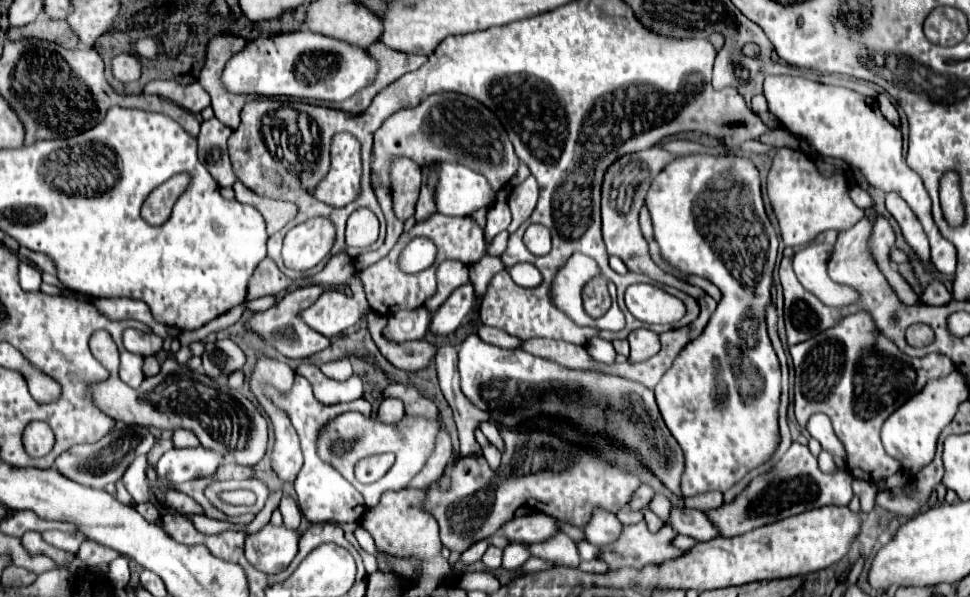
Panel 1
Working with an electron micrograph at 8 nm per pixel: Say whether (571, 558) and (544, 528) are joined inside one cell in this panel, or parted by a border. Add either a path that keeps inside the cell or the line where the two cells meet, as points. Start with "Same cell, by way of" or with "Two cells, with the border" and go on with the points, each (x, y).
Two cells, with the border (528, 545), (532, 543), (545, 542), (545, 540), (549, 540), (549, 538), (552, 538), (553, 536), (555, 536), (555, 534), (558, 534), (560, 531)

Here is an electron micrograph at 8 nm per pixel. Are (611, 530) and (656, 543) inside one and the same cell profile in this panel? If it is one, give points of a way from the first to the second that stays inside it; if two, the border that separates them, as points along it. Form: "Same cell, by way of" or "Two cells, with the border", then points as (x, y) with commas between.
Two cells, with the border (600, 547), (608, 546), (609, 544), (613, 544), (613, 542), (616, 542), (621, 537), (621, 532), (624, 525)

